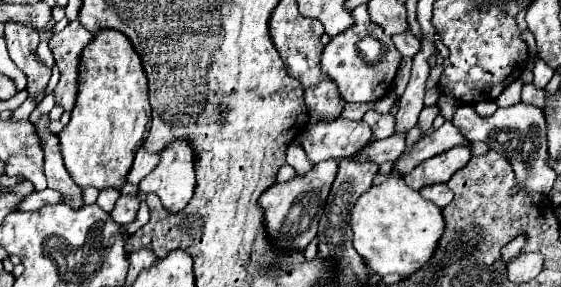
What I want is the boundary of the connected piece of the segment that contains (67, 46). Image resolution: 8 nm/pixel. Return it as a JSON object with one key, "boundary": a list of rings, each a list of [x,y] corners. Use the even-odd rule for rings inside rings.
{"boundary":[[[70,21],[60,33],[56,33],[50,39],[50,49],[54,53],[54,59],[60,67],[60,81],[54,91],[54,99],[58,105],[64,107],[64,111],[72,111],[76,103],[76,85],[78,85],[78,65],[80,65],[80,53],[88,43],[92,43],[94,35],[82,27],[78,21]]]}

